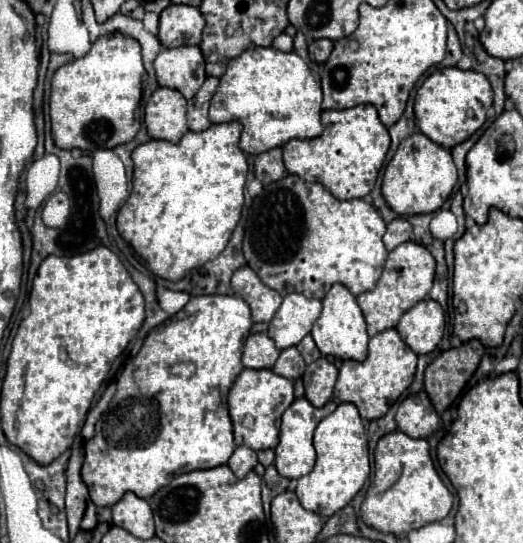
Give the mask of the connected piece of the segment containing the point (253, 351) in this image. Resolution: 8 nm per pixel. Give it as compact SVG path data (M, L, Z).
M250 334L244 342L244 352L242 352L242 364L244 368L272 368L274 362L278 360L280 350L276 344L266 336L266 334Z

